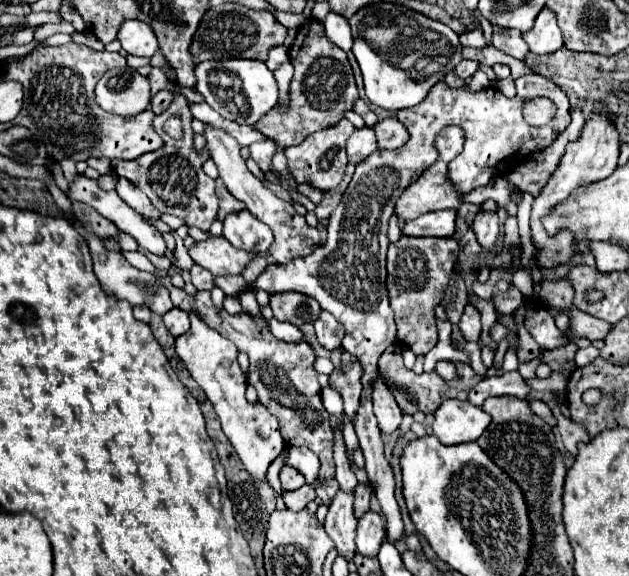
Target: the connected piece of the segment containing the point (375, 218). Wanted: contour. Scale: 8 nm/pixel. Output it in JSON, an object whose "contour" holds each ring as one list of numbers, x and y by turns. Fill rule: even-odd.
{"contour":[[530,74,522,76,515,80,516,97,508,99,504,97,496,87,486,87,482,91,468,91,468,85,460,87,460,89,452,89,448,87,444,81,436,83,428,97,424,99,424,103,412,107,412,109,402,109,398,111,398,120,408,129,410,133,410,141,402,147,402,149,394,149,394,151,384,151,378,149,376,153,368,155,364,161,360,161,360,165,356,165,354,177,348,185,348,189,344,191,344,197,340,201,340,205,336,207,336,211,330,215,330,223,328,223,328,239,324,245,320,245,314,253,310,253,308,257,300,257,296,261,290,261,286,265,270,265,256,281,254,287,256,289,264,289,268,293,282,293,282,291,298,291,304,293,308,297,314,297,320,307,328,313,332,313,340,325,346,329,344,337,342,337,342,349,352,353,354,357,358,357,364,373,362,373,362,397,360,397,360,407,356,411,356,417,352,419,352,425,356,429,358,441,360,441,360,449,364,453,366,459,366,473,370,483,376,489,376,497,380,501,382,507,382,515,386,519,386,529,388,529,388,541,400,541,404,539,404,525,402,525,402,517,400,517,400,509,398,503,394,499,394,475,390,469,390,463,384,457,384,447,382,447,382,439,380,439,380,429,376,423,376,417,372,413,372,383,378,375,378,357,384,353,384,349,388,345,392,345,396,341,396,323,394,323,394,313,390,309,390,301,388,301,388,289,386,289,386,249,388,249,388,219,394,213,394,203,396,199,402,195,402,191,416,181,416,177,420,177,420,173,424,173,434,161,436,161,436,149,434,149,434,137,448,125,458,125,466,131,466,143,464,143,464,151,448,165,448,181,460,191,460,193,468,193,476,187,484,187,490,183,492,177,500,177,500,175,508,175,520,159,532,155,536,149,546,149,548,145,554,143,554,139,568,127,570,123,570,103,566,93,554,83,548,81,546,77,539,74],[536,97,546,97,556,105,556,115,552,117,550,123,542,125,542,127,534,127,528,125,524,121,522,115,522,107,526,101,536,99]]}

